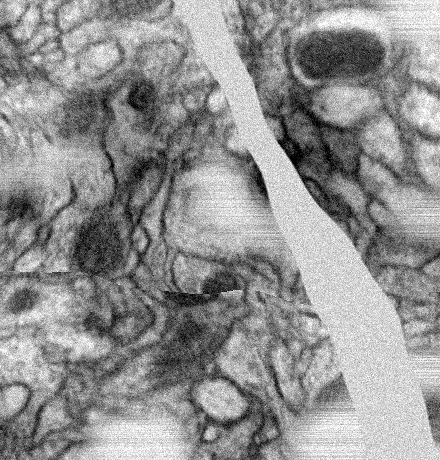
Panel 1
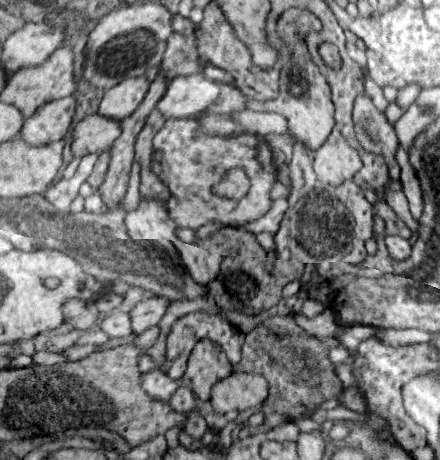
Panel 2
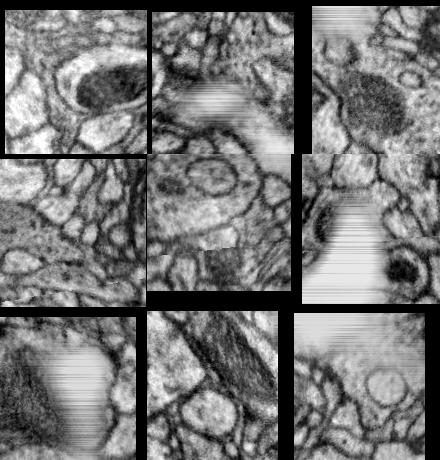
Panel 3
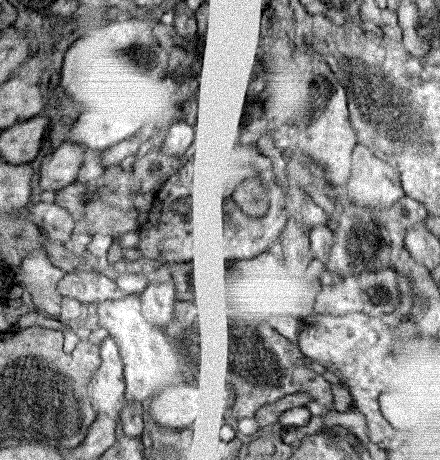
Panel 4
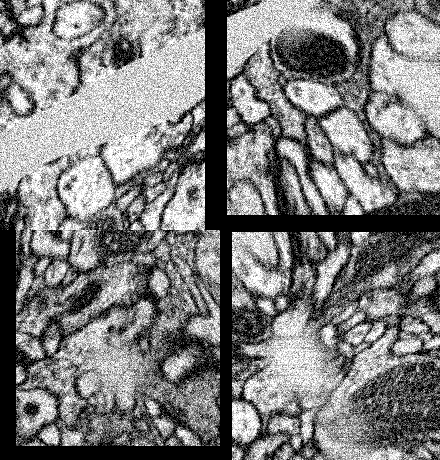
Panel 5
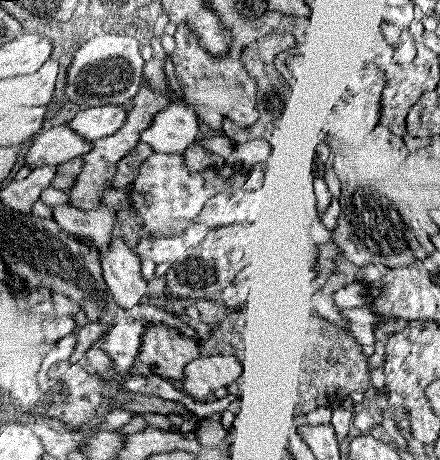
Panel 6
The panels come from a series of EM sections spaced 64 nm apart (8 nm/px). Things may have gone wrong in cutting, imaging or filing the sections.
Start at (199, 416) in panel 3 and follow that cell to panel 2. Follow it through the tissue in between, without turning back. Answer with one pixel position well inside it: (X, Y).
(238, 392)

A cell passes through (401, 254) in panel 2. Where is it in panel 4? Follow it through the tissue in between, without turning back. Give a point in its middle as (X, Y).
(423, 248)

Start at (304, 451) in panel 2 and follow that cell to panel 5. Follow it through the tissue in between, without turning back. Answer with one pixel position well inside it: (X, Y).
(165, 426)

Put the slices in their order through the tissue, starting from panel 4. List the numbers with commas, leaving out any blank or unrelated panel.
4, 3, 1, 5, 6, 2

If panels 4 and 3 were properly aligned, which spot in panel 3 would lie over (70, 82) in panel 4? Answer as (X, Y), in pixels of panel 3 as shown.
(65, 98)

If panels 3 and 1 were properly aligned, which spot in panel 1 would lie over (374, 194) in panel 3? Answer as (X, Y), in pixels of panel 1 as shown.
(71, 220)

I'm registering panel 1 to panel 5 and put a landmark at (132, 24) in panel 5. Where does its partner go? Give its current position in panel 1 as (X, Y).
(145, 61)

